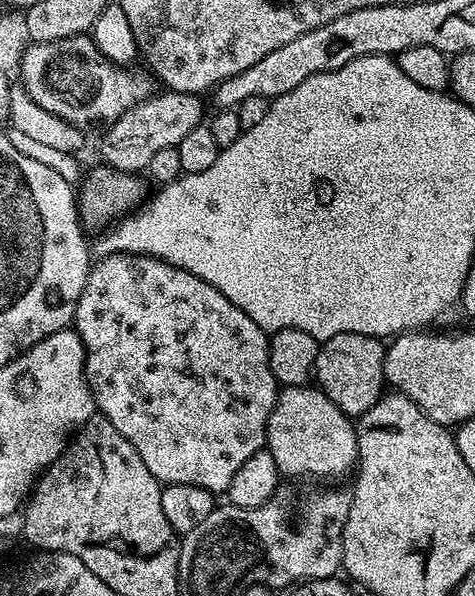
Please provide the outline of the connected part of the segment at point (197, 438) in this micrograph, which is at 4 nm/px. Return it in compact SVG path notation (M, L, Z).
M104 255L92 266L85 281L85 289L81 289L73 330L85 345L87 384L95 398L98 414L105 416L113 429L117 429L117 433L121 433L121 437L125 437L125 441L129 441L129 445L137 449L141 461L145 461L145 469L149 469L149 473L153 473L160 484L197 485L212 493L226 493L233 481L233 473L237 473L237 469L241 469L241 465L249 461L253 453L264 450L269 413L273 411L281 390L280 384L273 377L273 369L269 369L269 335L259 328L253 317L245 317L245 313L237 309L237 305L233 305L233 301L229 301L225 293L213 289L209 281L201 281L201 277L177 265L169 265L155 255Z

